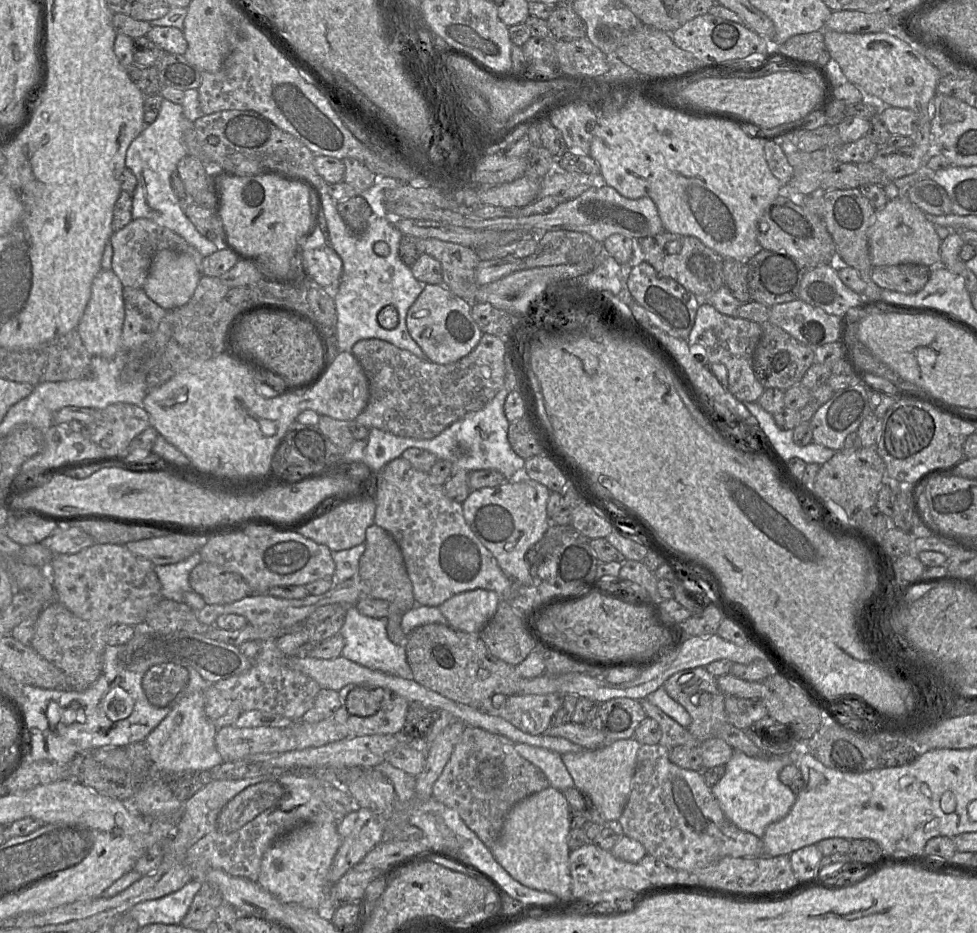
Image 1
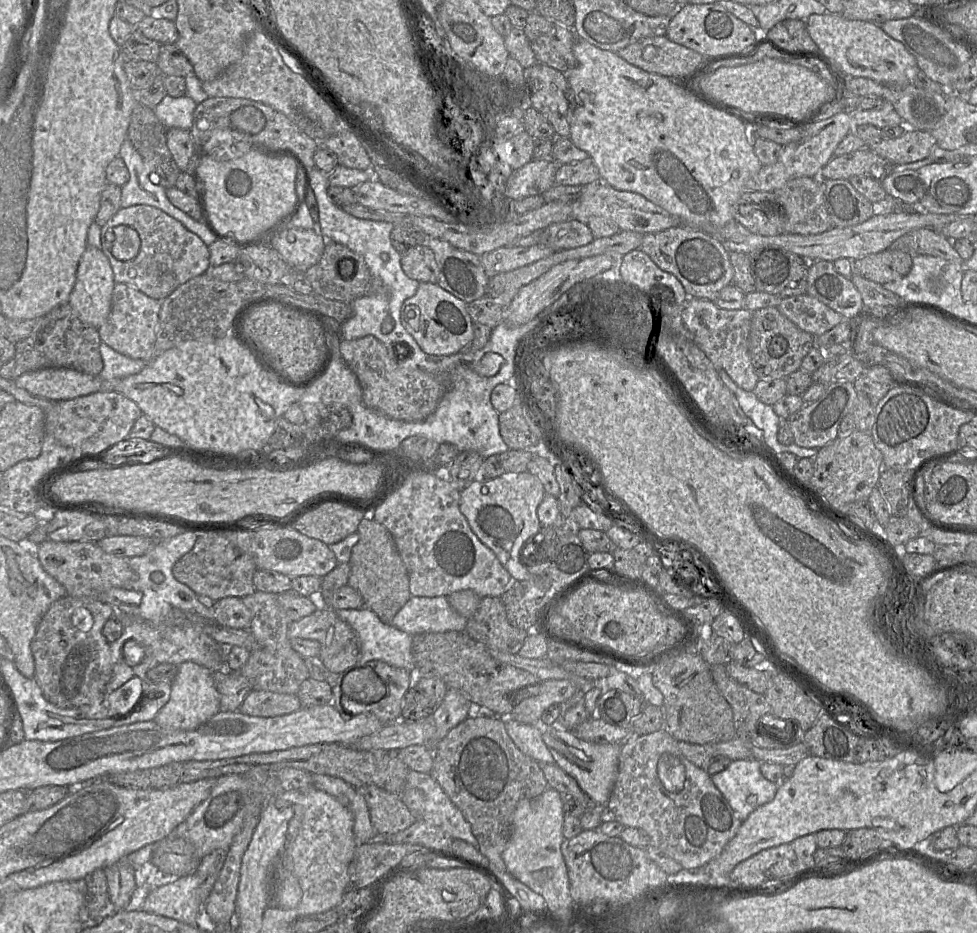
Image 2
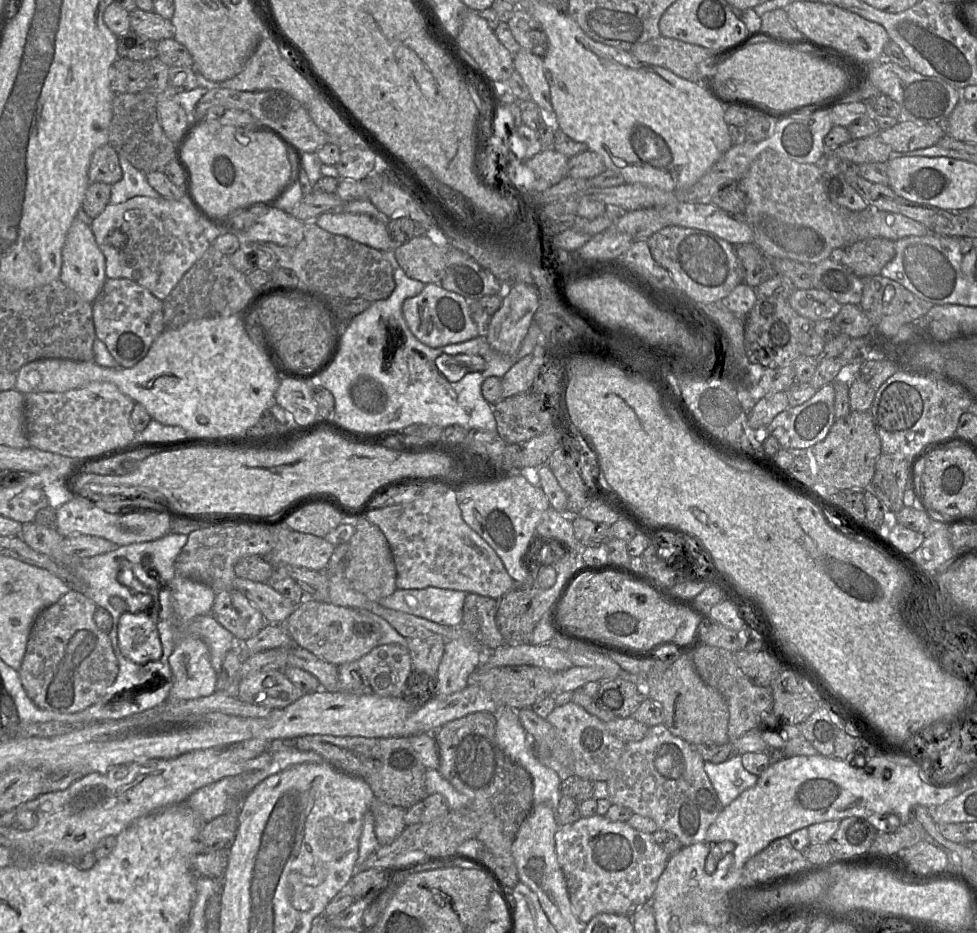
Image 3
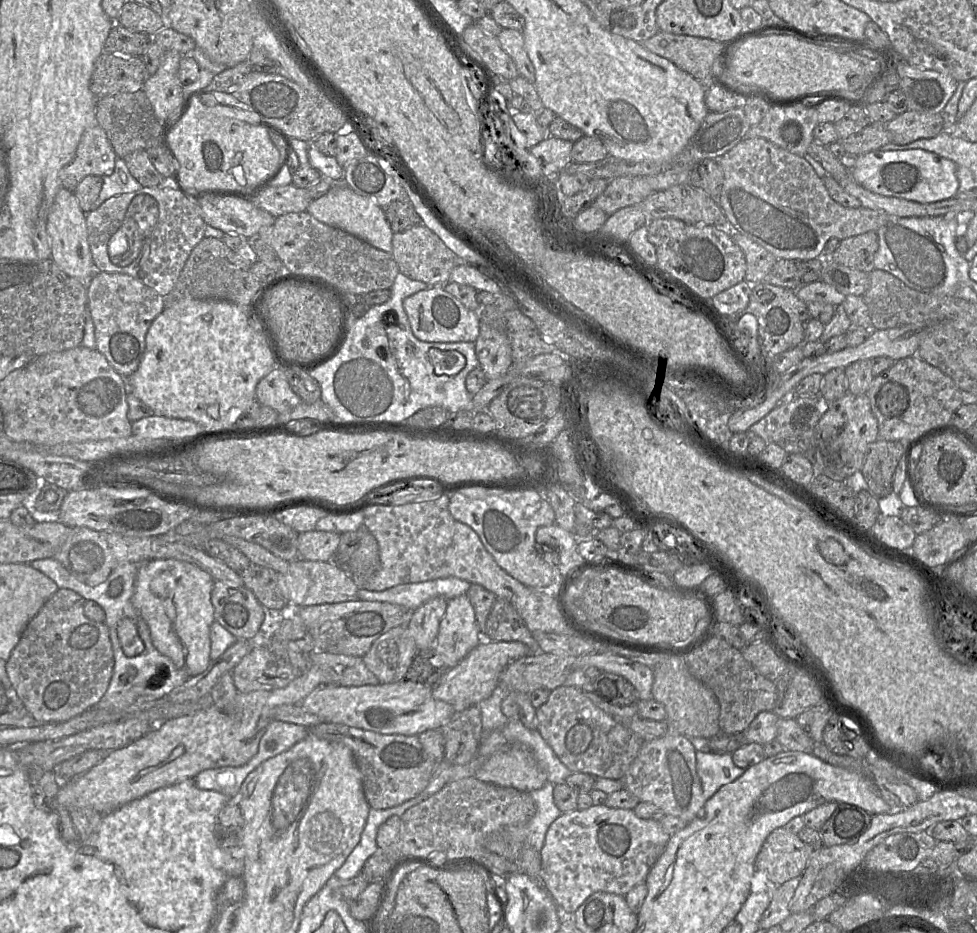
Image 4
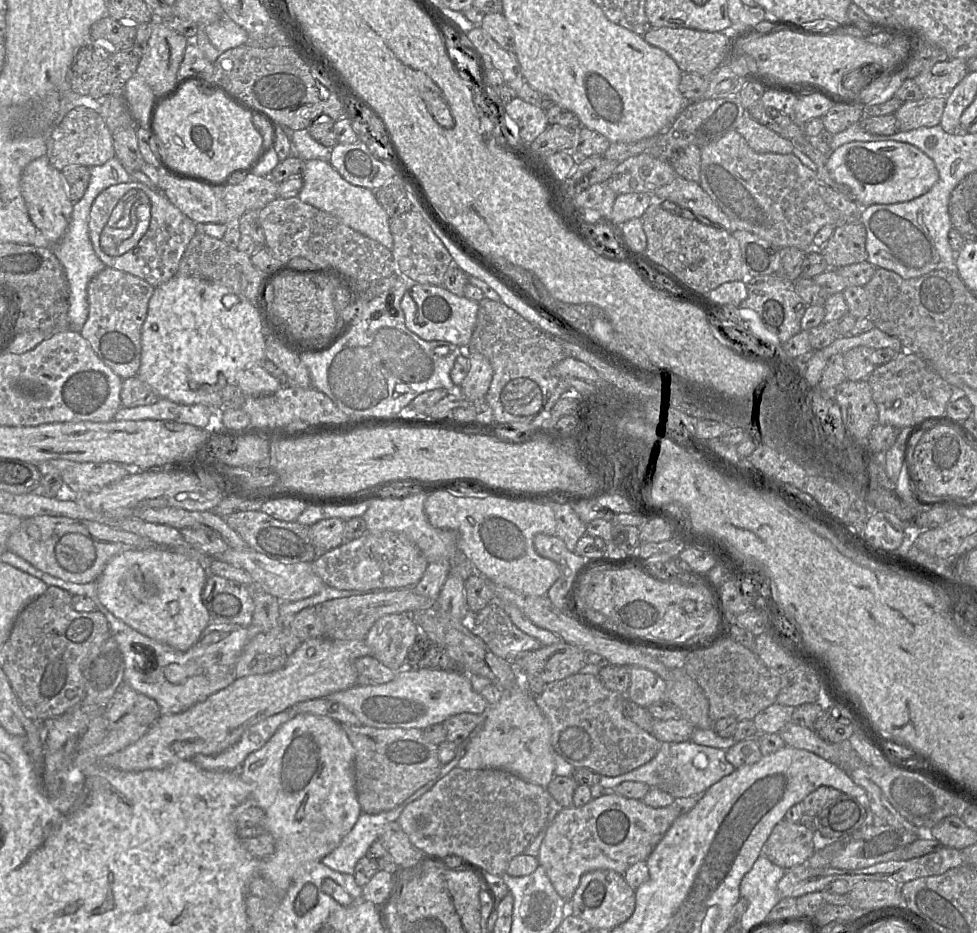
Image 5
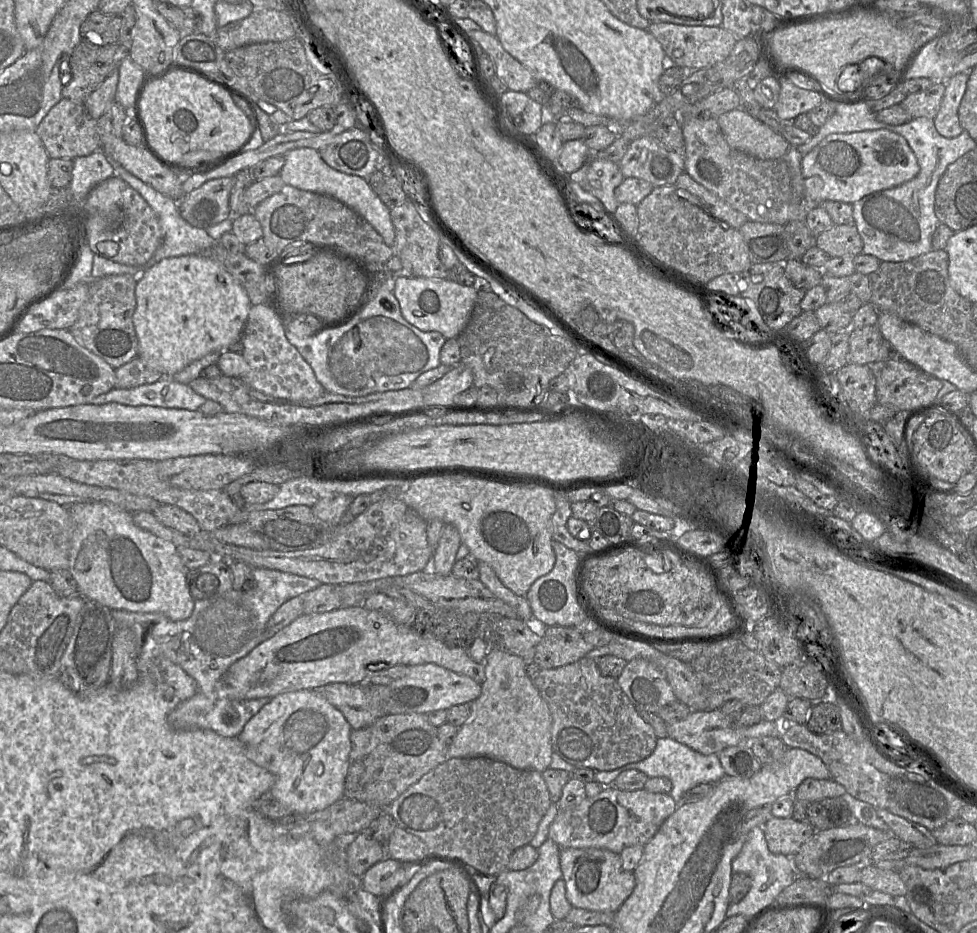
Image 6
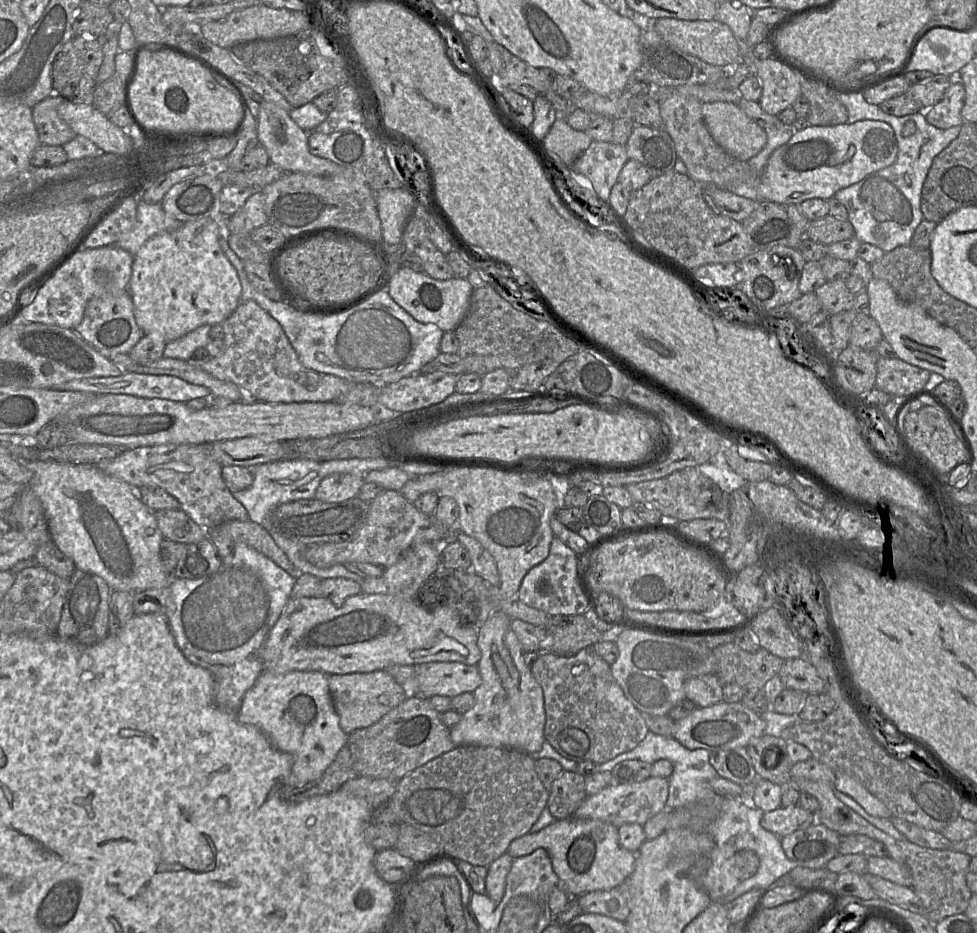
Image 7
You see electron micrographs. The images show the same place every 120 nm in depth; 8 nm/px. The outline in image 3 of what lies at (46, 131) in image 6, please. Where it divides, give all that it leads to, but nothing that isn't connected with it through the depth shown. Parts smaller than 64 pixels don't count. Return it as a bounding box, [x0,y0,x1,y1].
[88,143,122,185]

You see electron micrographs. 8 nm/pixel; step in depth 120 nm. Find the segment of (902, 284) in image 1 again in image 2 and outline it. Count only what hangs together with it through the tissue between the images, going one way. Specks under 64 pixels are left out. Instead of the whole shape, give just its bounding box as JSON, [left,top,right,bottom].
[854,248,913,284]

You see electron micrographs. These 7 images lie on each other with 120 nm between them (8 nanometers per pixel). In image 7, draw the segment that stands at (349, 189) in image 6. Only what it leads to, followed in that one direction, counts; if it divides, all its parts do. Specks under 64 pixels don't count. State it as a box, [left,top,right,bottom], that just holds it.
[256,100,346,177]

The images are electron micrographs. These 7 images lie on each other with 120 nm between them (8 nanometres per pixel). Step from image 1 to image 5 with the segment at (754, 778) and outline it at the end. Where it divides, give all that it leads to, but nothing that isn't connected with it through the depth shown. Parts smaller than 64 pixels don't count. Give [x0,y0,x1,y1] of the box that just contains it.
[670,741,736,799]

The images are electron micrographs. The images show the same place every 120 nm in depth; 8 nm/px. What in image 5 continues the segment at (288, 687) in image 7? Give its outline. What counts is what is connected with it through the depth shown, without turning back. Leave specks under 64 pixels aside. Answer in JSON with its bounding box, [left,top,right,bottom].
[238,713,362,898]

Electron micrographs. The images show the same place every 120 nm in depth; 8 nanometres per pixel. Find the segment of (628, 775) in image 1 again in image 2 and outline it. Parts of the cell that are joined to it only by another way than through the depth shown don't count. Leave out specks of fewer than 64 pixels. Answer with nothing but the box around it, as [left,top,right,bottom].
[540,723,621,806]

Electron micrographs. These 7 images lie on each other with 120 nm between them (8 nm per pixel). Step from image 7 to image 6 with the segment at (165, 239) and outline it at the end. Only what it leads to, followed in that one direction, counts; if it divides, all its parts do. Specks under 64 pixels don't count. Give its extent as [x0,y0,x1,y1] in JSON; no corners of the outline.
[133,254,252,377]

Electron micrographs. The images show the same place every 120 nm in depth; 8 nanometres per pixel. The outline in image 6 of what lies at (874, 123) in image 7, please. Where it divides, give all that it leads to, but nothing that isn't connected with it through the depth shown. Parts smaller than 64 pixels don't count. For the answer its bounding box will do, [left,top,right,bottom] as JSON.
[801,128,920,204]

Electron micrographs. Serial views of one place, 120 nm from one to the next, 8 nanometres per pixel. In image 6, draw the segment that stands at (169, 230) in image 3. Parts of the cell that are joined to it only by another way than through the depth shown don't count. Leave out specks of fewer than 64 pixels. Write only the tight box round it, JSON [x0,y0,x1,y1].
[85,176,163,268]

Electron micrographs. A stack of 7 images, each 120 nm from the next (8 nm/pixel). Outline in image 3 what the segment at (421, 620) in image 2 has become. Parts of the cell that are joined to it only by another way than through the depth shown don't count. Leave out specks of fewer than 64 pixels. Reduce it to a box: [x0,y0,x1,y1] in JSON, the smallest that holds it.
[379,587,467,628]

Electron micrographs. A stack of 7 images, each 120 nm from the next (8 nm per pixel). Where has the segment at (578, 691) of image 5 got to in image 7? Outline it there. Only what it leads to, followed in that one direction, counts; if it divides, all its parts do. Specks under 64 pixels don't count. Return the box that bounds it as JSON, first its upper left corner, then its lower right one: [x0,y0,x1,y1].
[531,647,649,764]

